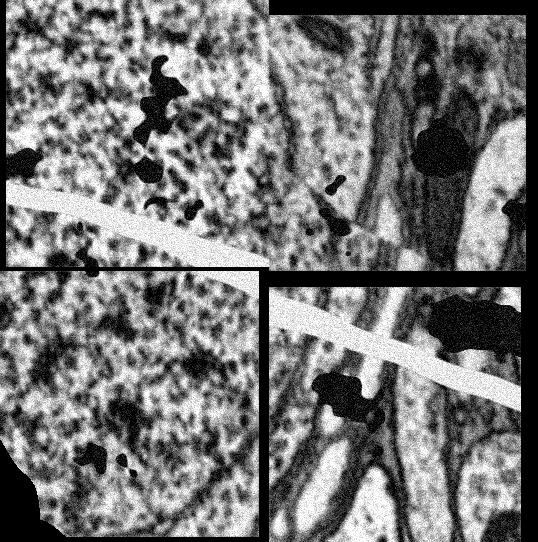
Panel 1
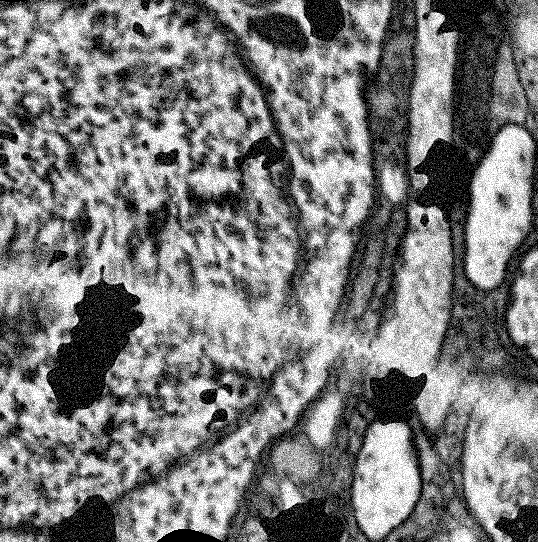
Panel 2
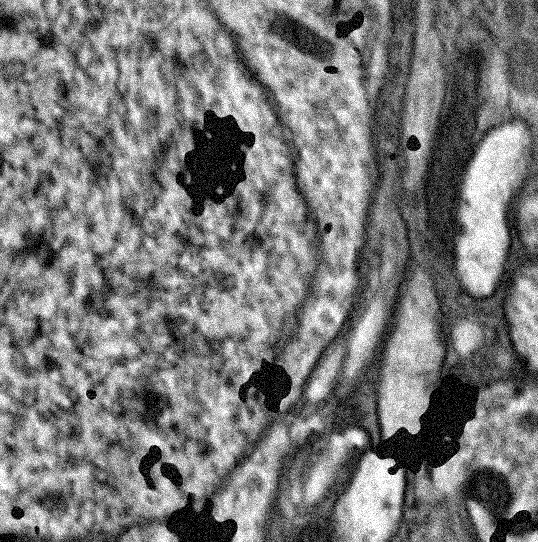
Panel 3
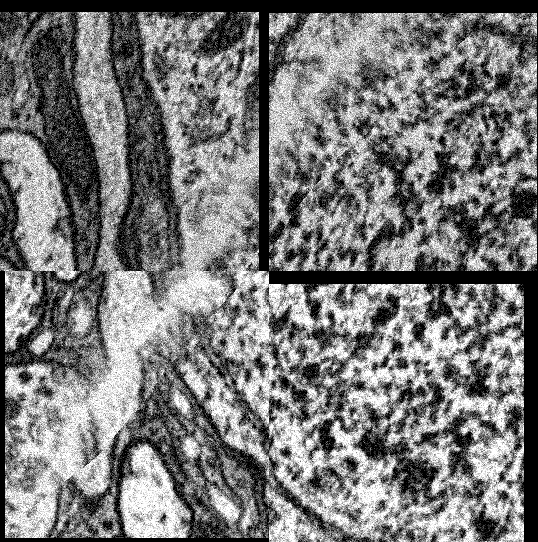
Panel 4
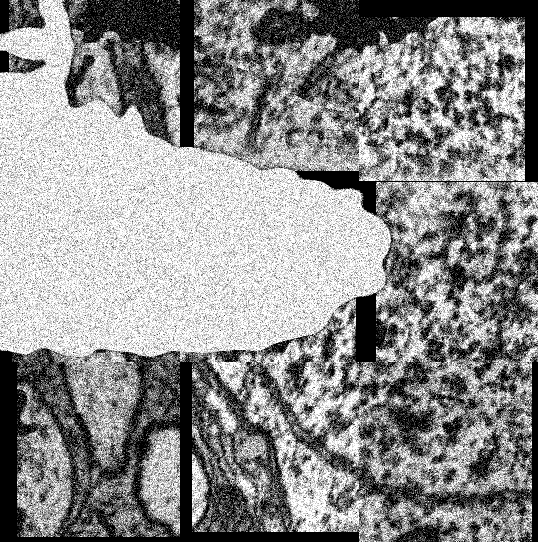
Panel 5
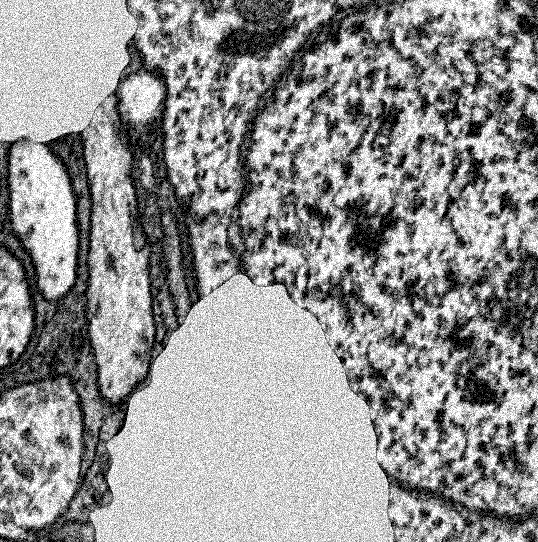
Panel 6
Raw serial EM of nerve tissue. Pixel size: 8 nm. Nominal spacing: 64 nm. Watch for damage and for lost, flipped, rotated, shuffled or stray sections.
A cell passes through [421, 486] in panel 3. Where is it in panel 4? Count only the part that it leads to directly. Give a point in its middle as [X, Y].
[130, 327]

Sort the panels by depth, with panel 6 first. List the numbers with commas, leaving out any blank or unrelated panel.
6, 2, 5, 4, 3, 1

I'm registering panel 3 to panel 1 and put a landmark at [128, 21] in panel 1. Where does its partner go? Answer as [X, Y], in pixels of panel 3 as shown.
[116, 30]

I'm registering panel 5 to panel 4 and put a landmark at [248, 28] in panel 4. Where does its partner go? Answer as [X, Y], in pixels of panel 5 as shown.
[298, 30]

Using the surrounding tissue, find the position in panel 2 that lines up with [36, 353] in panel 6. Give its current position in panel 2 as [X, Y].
[497, 340]

